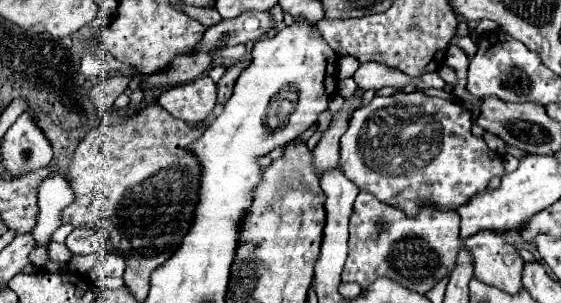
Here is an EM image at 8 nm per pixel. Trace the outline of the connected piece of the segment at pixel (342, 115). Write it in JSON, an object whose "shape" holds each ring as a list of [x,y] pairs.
{"shape":[[[362,89],[356,91],[356,95],[352,99],[346,99],[344,107],[334,113],[334,119],[330,123],[330,127],[324,131],[324,137],[320,139],[320,143],[316,145],[316,149],[312,151],[314,153],[314,163],[316,163],[316,169],[318,173],[322,175],[328,167],[336,167],[338,165],[338,149],[340,149],[340,137],[344,135],[346,127],[348,127],[348,119],[350,119],[350,113],[360,107],[360,95],[362,95]]]}

